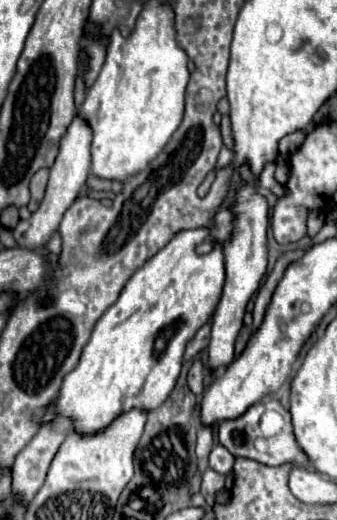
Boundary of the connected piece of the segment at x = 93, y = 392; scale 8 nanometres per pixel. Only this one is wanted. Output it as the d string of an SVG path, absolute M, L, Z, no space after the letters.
M196 227L196 229L182 229L182 231L178 231L154 257L150 257L150 259L126 281L124 289L120 291L120 297L104 311L104 315L102 315L102 317L98 319L98 323L94 325L92 335L90 335L90 341L88 341L88 345L86 345L84 351L82 351L82 357L80 357L78 367L76 367L72 373L68 373L68 377L64 377L64 385L62 385L62 389L60 389L60 397L56 399L56 403L50 405L48 413L42 417L40 423L48 423L48 421L52 421L52 417L56 417L56 415L66 415L66 417L70 417L70 419L74 421L72 427L74 427L76 431L80 431L80 433L100 433L100 429L108 427L122 411L128 411L128 409L132 409L132 407L138 407L138 409L144 409L144 411L152 411L152 409L160 407L160 405L166 401L168 393L174 389L176 379L178 379L178 375L180 375L182 355L184 355L186 343L196 335L196 331L198 331L202 325L206 325L206 323L212 319L212 315L214 315L214 311L216 311L216 307L218 307L220 295L222 295L222 287L224 287L224 253L222 253L220 241L214 241L214 247L212 247L210 253L206 253L206 255L198 255L198 253L196 253L196 245L200 245L208 235L210 235L210 229L208 229L208 227Z

